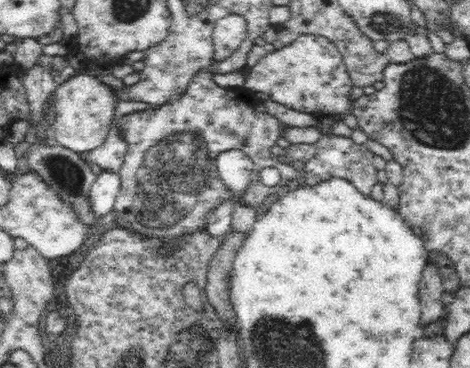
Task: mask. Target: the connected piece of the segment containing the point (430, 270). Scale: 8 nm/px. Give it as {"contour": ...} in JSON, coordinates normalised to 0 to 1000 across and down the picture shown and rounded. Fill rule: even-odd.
{"contour":[[[909,717],[898,736],[894,769],[896,880],[921,878],[932,864],[947,864],[949,845],[936,810],[947,788],[940,783],[940,745],[923,717]]]}

